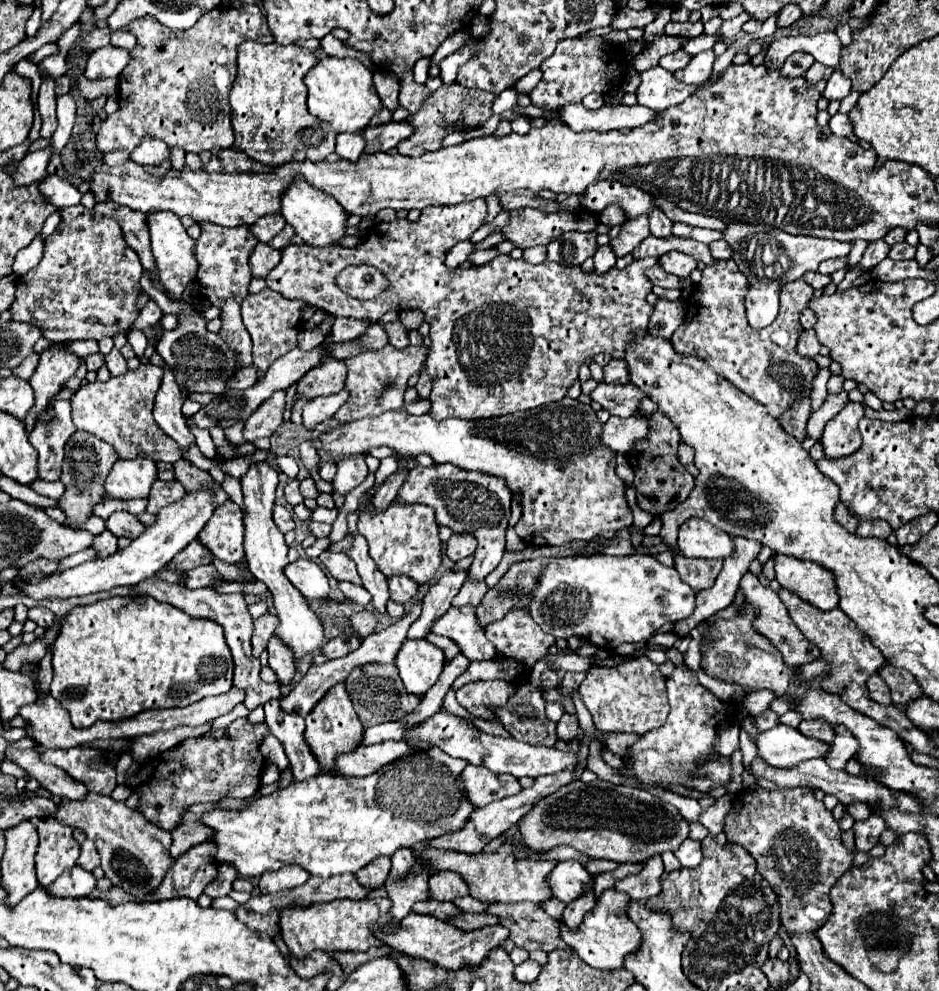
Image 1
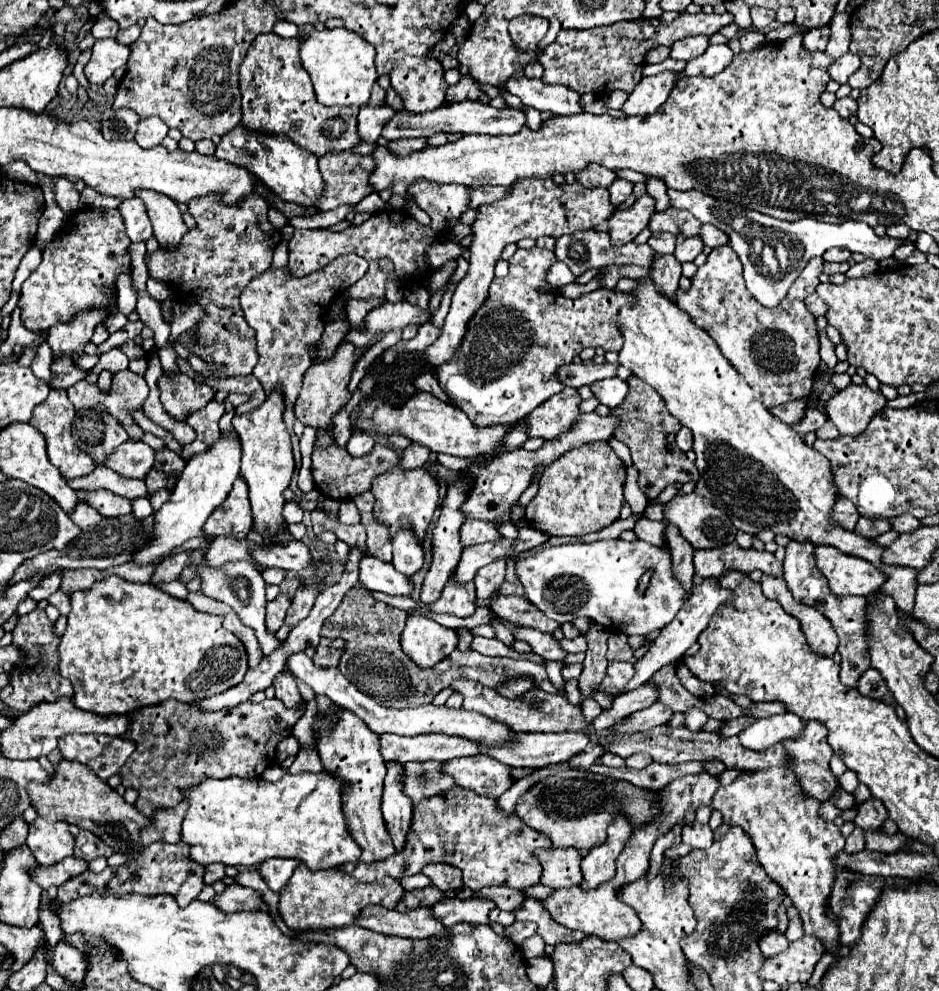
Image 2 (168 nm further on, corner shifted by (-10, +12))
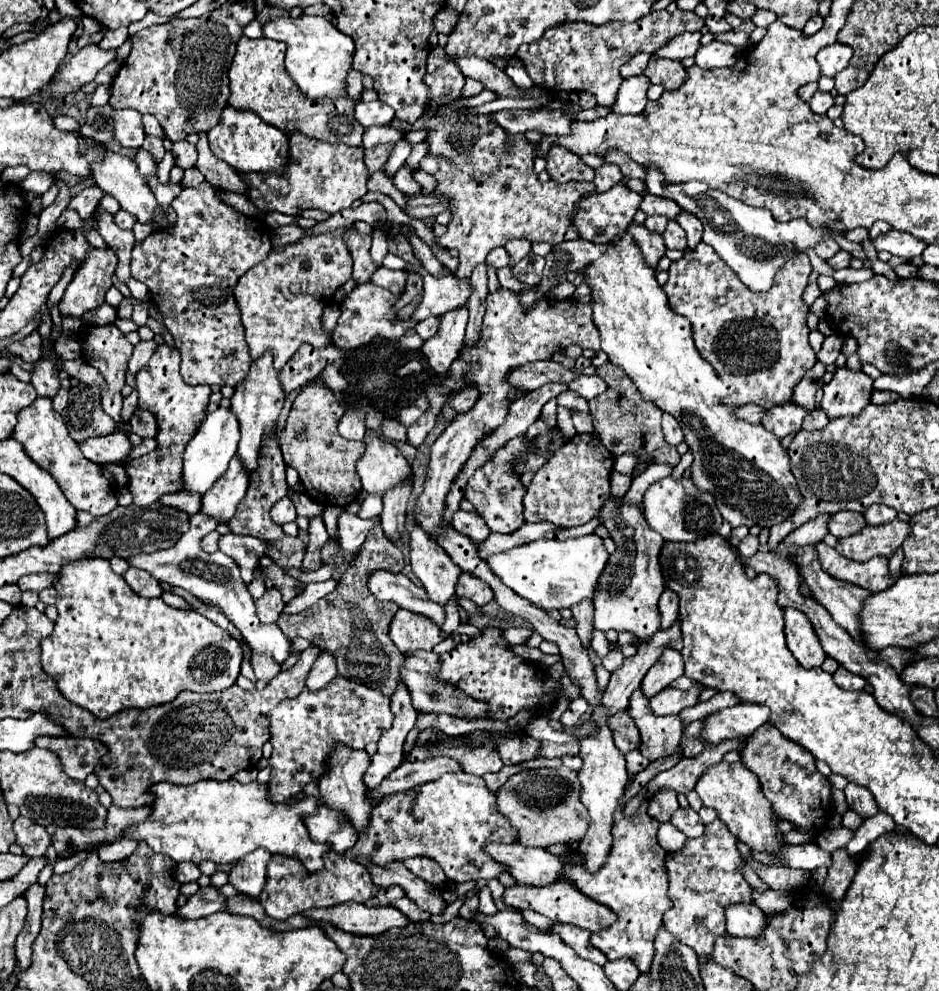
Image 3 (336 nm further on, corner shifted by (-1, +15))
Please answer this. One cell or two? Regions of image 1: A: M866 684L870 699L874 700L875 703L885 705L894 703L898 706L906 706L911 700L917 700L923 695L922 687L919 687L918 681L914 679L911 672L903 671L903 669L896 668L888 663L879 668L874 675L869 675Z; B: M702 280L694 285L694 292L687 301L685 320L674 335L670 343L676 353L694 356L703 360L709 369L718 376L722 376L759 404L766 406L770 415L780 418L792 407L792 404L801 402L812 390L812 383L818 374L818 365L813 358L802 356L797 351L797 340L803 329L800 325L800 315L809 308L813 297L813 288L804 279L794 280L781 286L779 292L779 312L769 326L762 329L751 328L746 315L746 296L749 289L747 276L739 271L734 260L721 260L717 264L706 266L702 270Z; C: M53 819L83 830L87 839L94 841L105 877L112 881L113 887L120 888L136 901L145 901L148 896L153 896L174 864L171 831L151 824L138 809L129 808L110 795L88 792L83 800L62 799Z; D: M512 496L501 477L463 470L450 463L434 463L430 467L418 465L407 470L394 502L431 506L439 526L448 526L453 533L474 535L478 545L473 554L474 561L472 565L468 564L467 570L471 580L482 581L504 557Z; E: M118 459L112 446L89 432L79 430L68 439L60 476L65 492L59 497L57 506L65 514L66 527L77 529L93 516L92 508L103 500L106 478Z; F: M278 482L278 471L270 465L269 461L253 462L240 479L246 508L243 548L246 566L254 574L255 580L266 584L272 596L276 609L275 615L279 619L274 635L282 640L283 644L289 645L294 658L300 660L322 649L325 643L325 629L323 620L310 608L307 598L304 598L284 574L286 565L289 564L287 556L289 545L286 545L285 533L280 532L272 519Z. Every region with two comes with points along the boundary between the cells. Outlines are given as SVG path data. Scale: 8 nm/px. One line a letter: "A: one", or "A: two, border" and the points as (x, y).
A: two, border (876, 673), (889, 688), (890, 698), (893, 702)
B: one
C: one
D: one
E: one
F: one

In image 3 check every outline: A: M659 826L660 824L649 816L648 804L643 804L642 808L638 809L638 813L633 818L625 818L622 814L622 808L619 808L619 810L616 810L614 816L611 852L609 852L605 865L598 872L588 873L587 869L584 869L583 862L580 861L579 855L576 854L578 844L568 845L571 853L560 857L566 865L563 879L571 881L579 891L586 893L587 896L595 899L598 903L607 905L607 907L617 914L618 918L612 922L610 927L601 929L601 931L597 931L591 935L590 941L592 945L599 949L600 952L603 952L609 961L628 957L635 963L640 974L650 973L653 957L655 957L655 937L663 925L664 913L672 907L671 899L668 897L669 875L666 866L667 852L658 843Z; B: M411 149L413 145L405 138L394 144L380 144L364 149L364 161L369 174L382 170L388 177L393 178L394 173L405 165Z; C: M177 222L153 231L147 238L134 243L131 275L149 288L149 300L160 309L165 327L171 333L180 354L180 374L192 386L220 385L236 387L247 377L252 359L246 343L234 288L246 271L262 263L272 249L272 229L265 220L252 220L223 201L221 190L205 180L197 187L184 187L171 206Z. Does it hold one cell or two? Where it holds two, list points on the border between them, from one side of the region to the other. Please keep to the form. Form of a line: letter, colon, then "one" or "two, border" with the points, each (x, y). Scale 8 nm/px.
A: one
B: two, border (394, 144), (388, 157), (382, 169)
C: one

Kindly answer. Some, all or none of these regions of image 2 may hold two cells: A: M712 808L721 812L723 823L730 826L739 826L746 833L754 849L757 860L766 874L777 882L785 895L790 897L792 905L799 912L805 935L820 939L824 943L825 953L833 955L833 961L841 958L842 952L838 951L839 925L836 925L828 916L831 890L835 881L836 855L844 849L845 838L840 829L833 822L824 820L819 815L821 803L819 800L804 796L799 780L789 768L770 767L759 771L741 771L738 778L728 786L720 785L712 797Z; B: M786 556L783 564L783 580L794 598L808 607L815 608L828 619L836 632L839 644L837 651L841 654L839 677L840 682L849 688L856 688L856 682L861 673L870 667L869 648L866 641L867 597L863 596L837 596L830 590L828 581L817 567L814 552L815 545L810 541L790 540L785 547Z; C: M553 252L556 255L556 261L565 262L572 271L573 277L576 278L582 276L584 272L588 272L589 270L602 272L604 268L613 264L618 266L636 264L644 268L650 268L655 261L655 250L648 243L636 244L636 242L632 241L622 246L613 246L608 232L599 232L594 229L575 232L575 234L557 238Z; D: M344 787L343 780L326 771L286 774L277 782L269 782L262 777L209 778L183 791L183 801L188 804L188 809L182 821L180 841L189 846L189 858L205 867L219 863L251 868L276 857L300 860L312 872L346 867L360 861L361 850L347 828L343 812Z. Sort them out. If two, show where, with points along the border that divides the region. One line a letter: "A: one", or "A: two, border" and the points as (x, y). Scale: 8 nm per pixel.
A: one
B: one
C: one
D: one

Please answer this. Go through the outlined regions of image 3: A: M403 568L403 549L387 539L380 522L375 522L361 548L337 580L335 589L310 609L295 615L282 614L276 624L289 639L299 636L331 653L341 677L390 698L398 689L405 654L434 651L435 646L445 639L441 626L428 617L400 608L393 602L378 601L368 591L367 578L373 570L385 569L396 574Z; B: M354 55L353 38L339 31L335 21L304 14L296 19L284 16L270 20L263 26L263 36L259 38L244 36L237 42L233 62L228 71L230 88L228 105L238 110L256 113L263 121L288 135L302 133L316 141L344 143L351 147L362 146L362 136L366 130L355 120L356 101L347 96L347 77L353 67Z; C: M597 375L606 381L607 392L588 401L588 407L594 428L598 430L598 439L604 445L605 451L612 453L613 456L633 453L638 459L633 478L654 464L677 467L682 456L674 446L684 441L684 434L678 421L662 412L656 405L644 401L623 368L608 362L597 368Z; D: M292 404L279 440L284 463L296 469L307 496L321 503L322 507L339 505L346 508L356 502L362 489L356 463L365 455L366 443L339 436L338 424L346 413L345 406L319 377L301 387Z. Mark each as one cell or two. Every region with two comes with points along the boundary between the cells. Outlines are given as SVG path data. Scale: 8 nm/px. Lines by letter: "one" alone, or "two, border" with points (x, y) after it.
A: two, border (400, 608), (391, 617), (388, 636), (404, 654)
B: two, border (263, 36), (279, 39), (285, 44), (286, 72), (304, 94), (312, 99), (346, 96)
C: two, border (662, 412), (661, 429), (663, 437), (673, 446)
D: one

